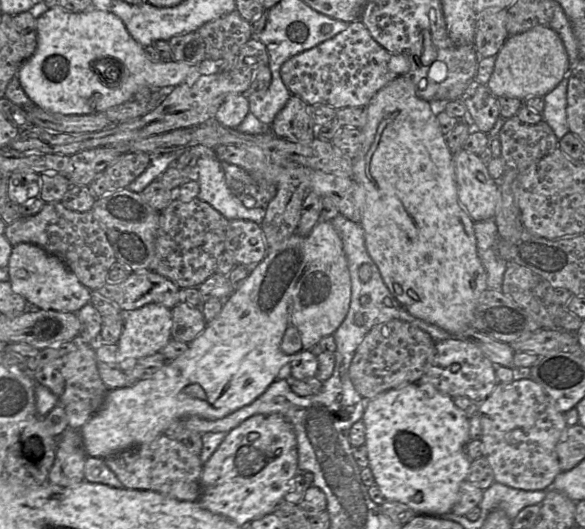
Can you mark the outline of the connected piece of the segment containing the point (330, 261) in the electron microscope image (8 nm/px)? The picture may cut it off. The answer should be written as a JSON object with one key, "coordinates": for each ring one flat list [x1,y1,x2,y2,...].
{"coordinates":[[320,220,307,236,300,236,294,233,278,245,268,249,265,258,251,268,250,274,242,285,224,301,219,315,206,324,205,329,199,336,190,343,187,343,188,349,182,355,168,361,159,371,147,379,136,381,127,387,108,390,99,410,79,430,86,454,105,459,133,447,152,442,159,435,164,434,168,426,176,420,187,416,199,416,210,420,220,419,252,403,277,379,280,369,285,364,290,363,302,352,310,350,323,337,333,335,345,319,350,302,351,278,348,262,342,240,333,225,328,221]]}

